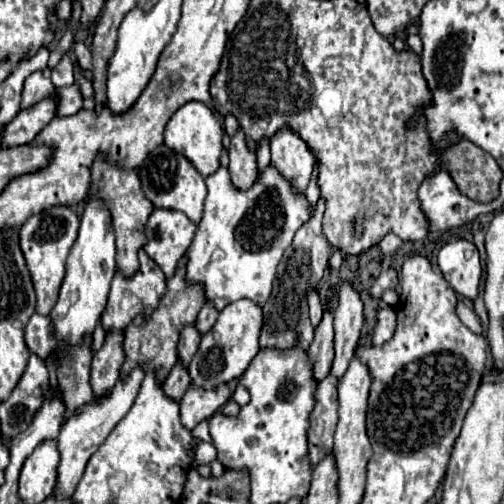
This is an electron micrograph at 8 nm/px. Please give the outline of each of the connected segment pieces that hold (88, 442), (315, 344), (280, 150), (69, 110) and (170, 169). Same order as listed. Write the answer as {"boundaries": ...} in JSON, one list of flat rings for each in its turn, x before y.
{"boundaries":[[[137,366,135,370,131,370,125,378,119,378,117,384,101,398,93,398,89,404,81,406,73,416,69,416,61,428,61,434,57,438,59,442,59,452,61,452,61,462,59,462,59,476,57,476,57,486,63,484,63,488,67,488,67,492,71,492,71,488,77,488,83,470,87,466,87,460,93,456,93,452,103,444,103,440,111,434,111,430,117,426,117,422,129,412,131,404,137,398,139,386,143,382,143,368]],[[325,308,323,310,323,320,315,328,315,338,309,346,309,356,313,360,313,374,315,374,317,380,323,380,323,376,327,376,327,372,331,370,333,338,335,338,333,312,329,308]],[[281,128,271,138,271,162,295,188,305,190,315,166,315,156,307,142,293,130]],[[71,84,67,88,57,88,59,92,59,112,57,116,71,116,77,114,83,108,83,94,77,84]],[[165,144,157,146,141,164,141,184,143,184,143,192,147,192,147,198,155,204,155,208,167,208,167,210,181,210,185,212,195,224,201,220,203,216,203,202,207,196,207,188,205,188,205,180,203,176,191,166,191,162,173,152,171,148,167,148]]]}

